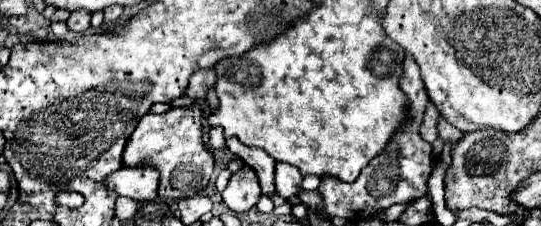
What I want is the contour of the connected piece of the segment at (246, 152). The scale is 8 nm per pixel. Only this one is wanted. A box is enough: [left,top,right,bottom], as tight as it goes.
[227,139,275,197]

